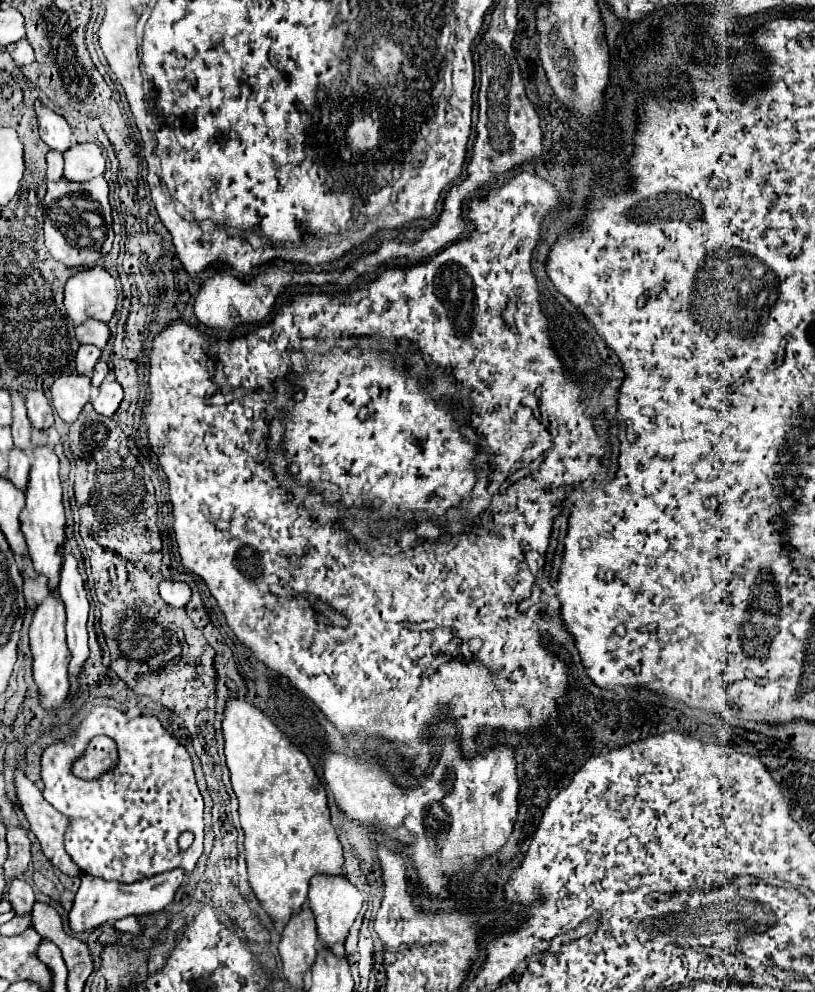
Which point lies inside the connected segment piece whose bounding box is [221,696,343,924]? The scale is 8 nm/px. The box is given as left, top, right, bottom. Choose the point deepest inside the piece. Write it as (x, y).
(288, 835)

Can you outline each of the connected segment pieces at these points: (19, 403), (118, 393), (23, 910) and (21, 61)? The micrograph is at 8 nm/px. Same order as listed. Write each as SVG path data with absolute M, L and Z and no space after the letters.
M11 392L13 398L13 440L15 446L27 454L33 452L33 444L31 444L31 426L29 426L29 418L27 418L27 408L25 408L25 398L19 396L19 392Z
M107 378L101 388L99 388L99 394L97 398L91 402L95 412L99 412L101 416L113 416L115 410L119 408L123 400L123 388L121 384L115 380L115 378Z
M13 880L11 888L9 888L9 902L11 902L11 908L17 916L29 914L35 904L33 888L23 880Z
M27 38L9 44L7 46L7 52L13 56L13 60L15 60L17 66L25 66L25 64L31 64L33 62L33 48L27 42Z

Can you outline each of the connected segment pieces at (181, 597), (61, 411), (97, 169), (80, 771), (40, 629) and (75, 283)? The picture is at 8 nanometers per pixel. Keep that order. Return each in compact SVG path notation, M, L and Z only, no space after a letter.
M163 580L159 584L159 594L161 594L161 598L169 606L183 608L189 602L189 598L191 598L191 588L185 582L169 582L169 580Z
M63 374L53 382L51 396L59 418L73 424L91 398L91 380L81 374Z
M93 142L77 144L65 154L65 178L73 182L89 182L105 172L105 158L101 148Z
M107 736L91 740L87 752L73 764L77 776L83 780L95 780L117 764L117 744Z
M49 594L35 610L29 638L31 638L31 654L33 654L33 680L39 688L39 704L45 710L61 708L63 700L69 692L69 680L67 680L67 664L71 660L67 642L65 642L65 608L59 596Z
M91 268L91 270L81 270L75 276L71 276L65 284L65 310L67 316L73 320L73 324L83 324L87 320L99 320L99 322L109 322L117 310L117 286L113 276L105 268Z

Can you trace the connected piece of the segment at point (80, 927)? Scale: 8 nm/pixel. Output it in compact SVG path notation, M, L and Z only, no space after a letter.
M171 870L157 874L153 878L143 878L133 884L123 884L123 882L107 882L103 878L93 878L89 874L81 874L81 886L75 894L73 908L68 913L69 928L75 934L87 932L91 928L97 928L109 920L119 920L125 916L141 916L141 914L151 914L163 910L167 904L171 904L179 884L183 882L185 872Z

